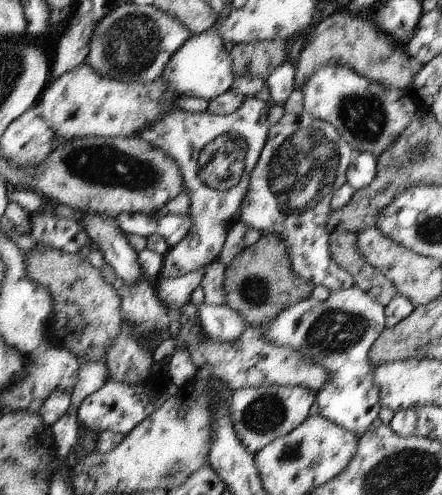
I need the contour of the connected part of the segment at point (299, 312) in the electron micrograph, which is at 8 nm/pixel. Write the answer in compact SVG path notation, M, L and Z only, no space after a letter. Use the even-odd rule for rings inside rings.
M353 285L348 289L332 291L324 302L318 302L309 297L296 304L290 304L280 312L279 316L276 316L275 320L262 324L260 328L262 328L264 340L268 340L270 344L292 346L294 352L298 350L302 356L308 356L314 364L320 364L322 368L328 370L330 378L328 378L327 387L316 394L315 403L320 407L321 416L354 432L356 436L361 437L369 431L383 408L380 388L376 386L376 366L371 360L371 348L386 330L386 309L378 301Z

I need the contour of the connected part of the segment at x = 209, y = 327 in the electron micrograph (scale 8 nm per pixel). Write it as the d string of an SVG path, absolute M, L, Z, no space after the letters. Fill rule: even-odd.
M201 304L198 310L200 325L208 338L224 344L234 344L247 331L248 322L227 305Z

